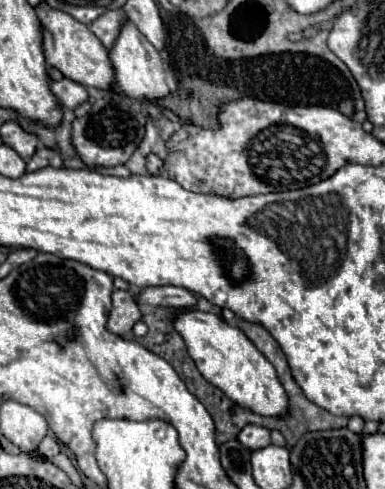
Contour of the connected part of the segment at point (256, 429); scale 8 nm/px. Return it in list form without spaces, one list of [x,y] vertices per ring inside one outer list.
[[[250,424],[250,426],[242,428],[242,432],[238,434],[238,440],[240,440],[240,444],[244,444],[250,450],[264,448],[264,446],[270,444],[270,430],[264,428],[264,426]]]

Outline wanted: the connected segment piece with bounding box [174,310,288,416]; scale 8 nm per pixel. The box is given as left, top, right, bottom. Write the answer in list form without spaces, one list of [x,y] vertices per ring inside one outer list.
[[[178,310],[174,328],[182,334],[188,354],[194,358],[198,372],[214,386],[218,386],[232,402],[262,414],[262,416],[284,416],[288,410],[288,396],[276,378],[274,366],[264,354],[250,342],[250,338],[226,324],[220,316],[200,310]]]

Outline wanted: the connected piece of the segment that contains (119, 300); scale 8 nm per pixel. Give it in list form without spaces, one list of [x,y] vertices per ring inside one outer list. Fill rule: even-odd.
[[[114,290],[112,292],[112,310],[108,316],[110,332],[124,336],[132,330],[132,326],[142,318],[142,312],[128,290]]]

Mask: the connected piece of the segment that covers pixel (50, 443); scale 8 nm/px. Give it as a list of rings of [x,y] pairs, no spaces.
[[[48,434],[48,436],[40,442],[38,452],[40,452],[40,454],[44,454],[44,456],[48,456],[48,458],[52,458],[52,456],[56,456],[56,454],[60,452],[60,446],[58,446],[56,438],[54,438],[52,434]]]

